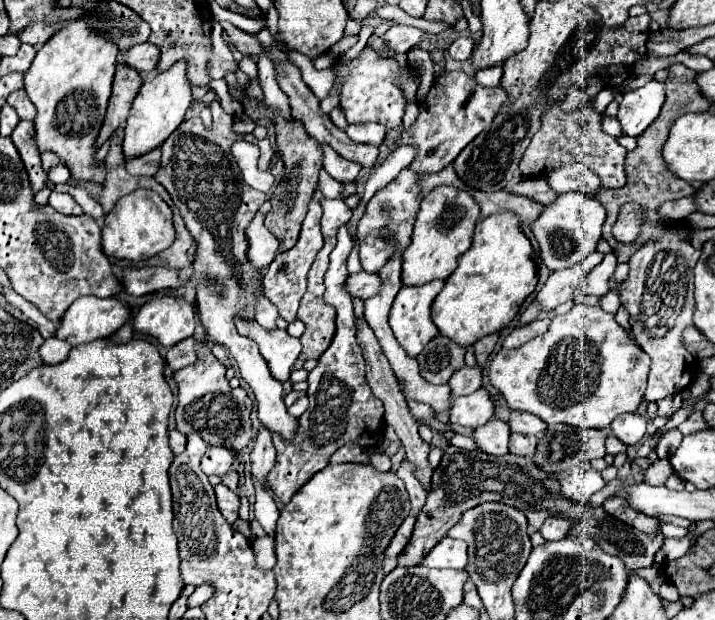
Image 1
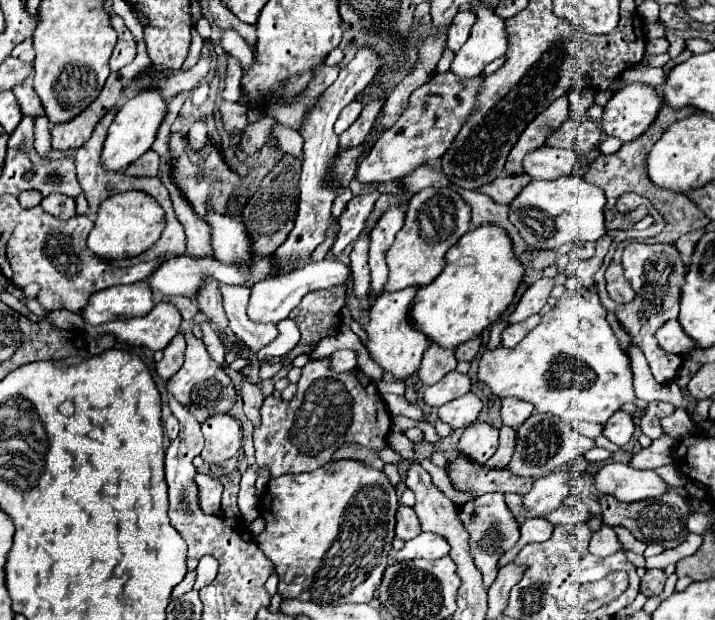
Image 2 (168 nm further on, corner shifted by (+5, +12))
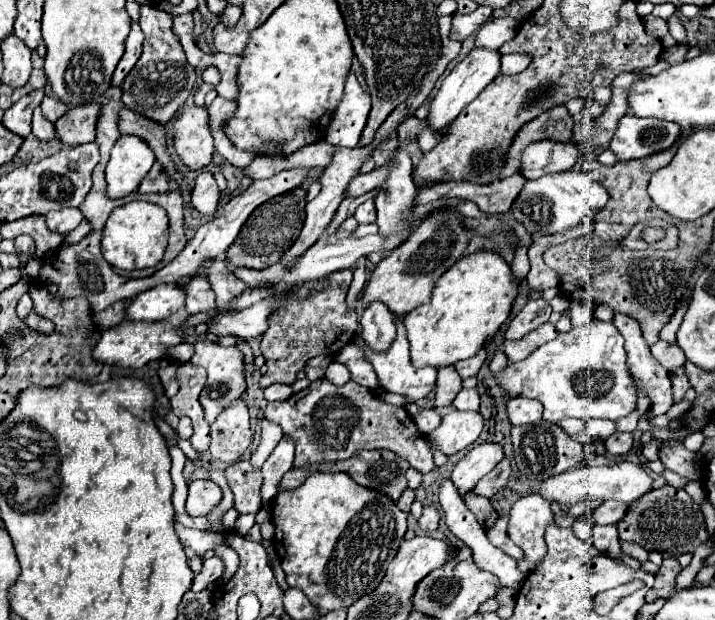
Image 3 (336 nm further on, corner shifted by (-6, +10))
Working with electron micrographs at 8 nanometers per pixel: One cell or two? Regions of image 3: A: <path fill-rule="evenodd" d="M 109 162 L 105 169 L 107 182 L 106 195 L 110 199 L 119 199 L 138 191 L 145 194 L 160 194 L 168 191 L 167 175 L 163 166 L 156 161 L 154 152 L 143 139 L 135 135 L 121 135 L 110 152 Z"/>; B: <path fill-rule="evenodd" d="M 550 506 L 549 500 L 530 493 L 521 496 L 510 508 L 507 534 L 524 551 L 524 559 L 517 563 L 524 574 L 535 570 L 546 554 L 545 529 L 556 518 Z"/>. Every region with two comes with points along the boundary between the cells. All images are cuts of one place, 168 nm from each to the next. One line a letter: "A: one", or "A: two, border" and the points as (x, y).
A: two, border (156, 162), (142, 178), (137, 190)
B: one

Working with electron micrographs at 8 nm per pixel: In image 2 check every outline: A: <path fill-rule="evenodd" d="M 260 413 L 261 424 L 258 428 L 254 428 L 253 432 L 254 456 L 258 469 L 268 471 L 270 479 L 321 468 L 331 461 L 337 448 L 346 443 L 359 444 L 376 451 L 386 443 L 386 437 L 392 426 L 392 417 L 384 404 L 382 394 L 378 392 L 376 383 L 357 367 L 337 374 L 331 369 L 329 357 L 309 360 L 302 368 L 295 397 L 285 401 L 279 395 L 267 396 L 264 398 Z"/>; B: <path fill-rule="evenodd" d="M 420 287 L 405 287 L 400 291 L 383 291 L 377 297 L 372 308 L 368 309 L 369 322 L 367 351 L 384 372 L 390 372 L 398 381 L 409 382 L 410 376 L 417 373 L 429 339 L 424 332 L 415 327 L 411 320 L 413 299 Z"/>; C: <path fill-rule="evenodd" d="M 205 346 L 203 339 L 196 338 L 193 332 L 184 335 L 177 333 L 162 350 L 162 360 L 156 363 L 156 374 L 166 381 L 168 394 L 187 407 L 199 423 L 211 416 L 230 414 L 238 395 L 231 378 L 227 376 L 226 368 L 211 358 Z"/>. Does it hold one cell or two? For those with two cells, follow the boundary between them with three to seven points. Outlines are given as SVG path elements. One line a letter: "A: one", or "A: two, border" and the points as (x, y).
A: one
B: one
C: two, border (184, 335), (185, 348), (182, 363), (166, 381)

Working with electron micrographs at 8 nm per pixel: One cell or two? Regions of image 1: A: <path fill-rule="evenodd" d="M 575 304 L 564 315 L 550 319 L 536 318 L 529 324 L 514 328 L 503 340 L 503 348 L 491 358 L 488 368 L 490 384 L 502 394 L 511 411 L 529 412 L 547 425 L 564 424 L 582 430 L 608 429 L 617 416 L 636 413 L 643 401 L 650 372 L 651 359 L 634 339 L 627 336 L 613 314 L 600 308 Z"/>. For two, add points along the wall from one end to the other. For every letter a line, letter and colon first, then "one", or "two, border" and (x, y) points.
A: two, border (550, 318), (547, 330), (544, 333), (519, 347), (511, 349), (503, 347)

